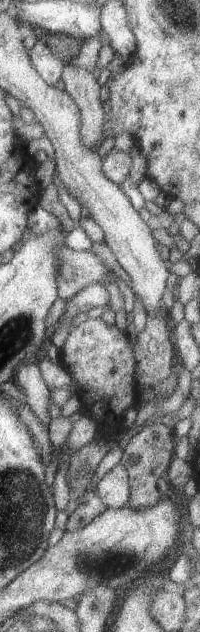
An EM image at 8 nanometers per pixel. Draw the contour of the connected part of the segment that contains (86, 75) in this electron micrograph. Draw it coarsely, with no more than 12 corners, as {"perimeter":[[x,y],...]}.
{"perimeter":[[72,63],[63,89],[78,104],[86,148],[98,152],[104,104],[96,76]]}

